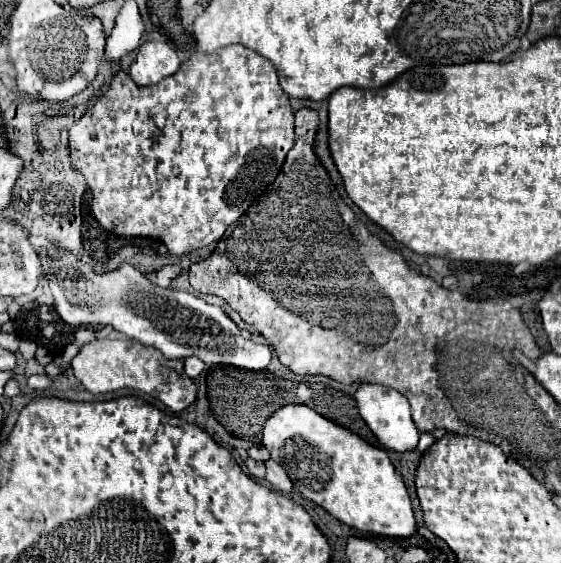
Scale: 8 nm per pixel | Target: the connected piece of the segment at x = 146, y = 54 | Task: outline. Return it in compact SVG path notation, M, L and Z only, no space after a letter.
M146 41L140 45L136 61L130 65L128 73L138 87L156 85L168 75L174 75L180 67L176 49L164 41Z

